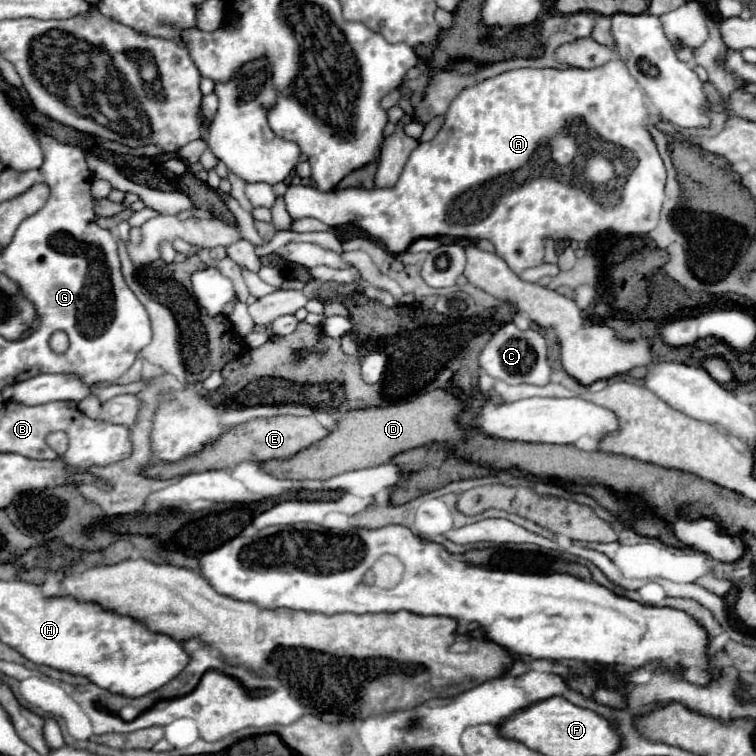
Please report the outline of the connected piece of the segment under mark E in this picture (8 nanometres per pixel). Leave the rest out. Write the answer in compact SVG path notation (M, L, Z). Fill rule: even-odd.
M274 416L264 420L252 420L246 424L236 426L232 432L228 432L222 440L208 446L196 456L184 458L174 464L156 464L146 470L150 478L176 478L182 474L192 472L206 472L206 470L222 470L228 466L236 466L242 462L262 462L262 460L288 460L290 456L298 454L300 450L310 448L310 444L316 444L326 436L328 428L324 428L314 416Z

